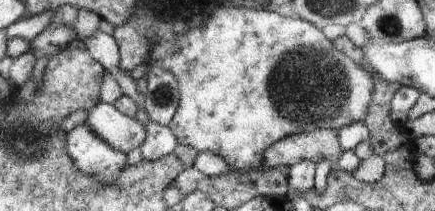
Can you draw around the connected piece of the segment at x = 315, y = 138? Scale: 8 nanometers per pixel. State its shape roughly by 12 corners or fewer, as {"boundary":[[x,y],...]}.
{"boundary":[[337,131],[294,134],[269,145],[264,168],[337,161]]}

